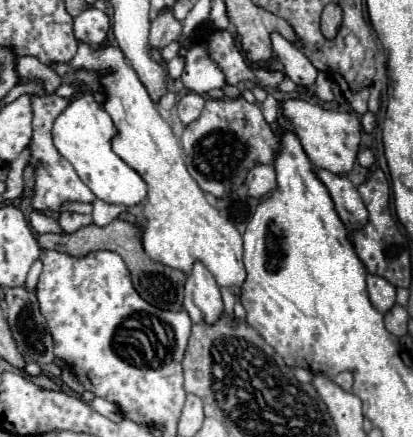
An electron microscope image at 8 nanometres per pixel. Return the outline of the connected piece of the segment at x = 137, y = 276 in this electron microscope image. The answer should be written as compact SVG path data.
M114 220L108 226L84 226L72 234L40 234L38 236L38 244L40 248L48 248L48 250L58 250L58 252L66 252L72 256L86 256L92 250L114 250L116 254L122 256L122 260L126 262L134 288L138 290L138 294L150 302L152 306L164 308L164 310L182 310L182 298L184 298L184 280L186 274L180 270L174 270L170 266L158 264L154 260L150 260L142 248L142 242L138 240L138 228L130 222L124 220Z

